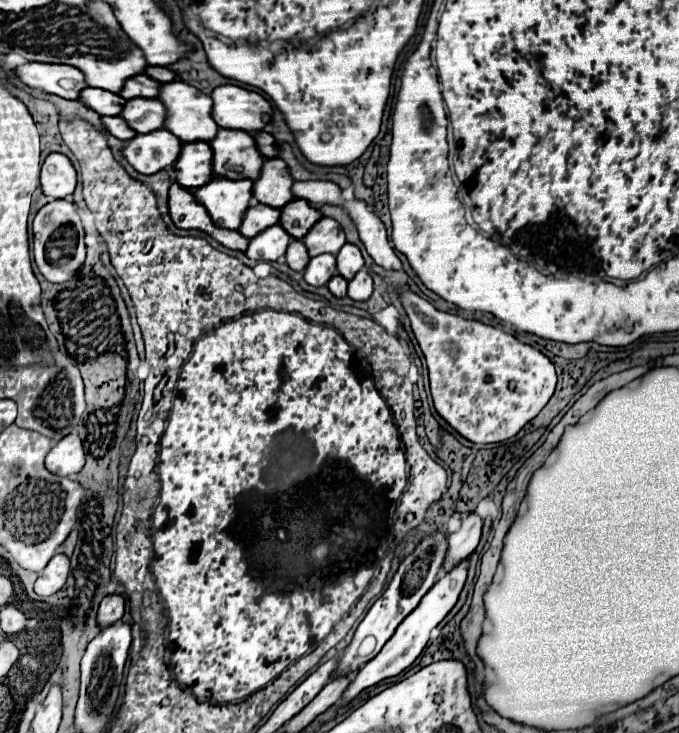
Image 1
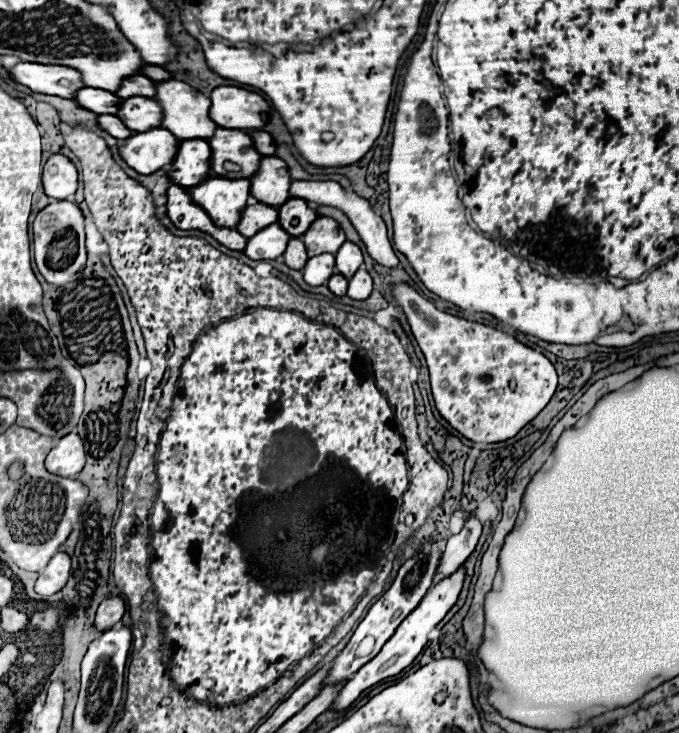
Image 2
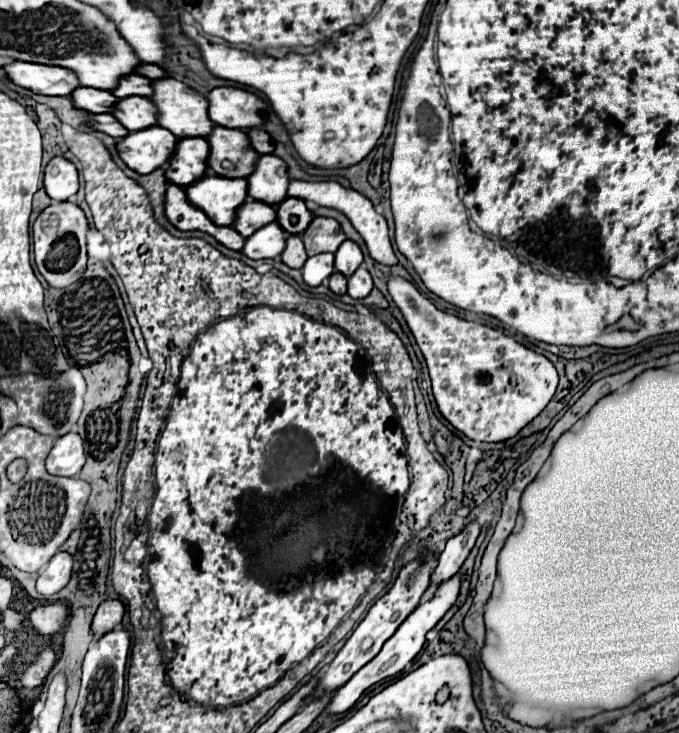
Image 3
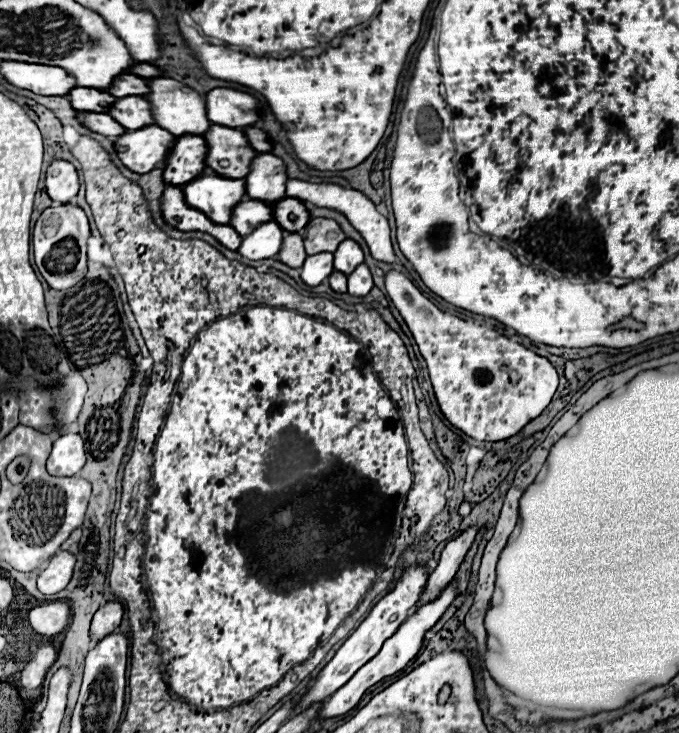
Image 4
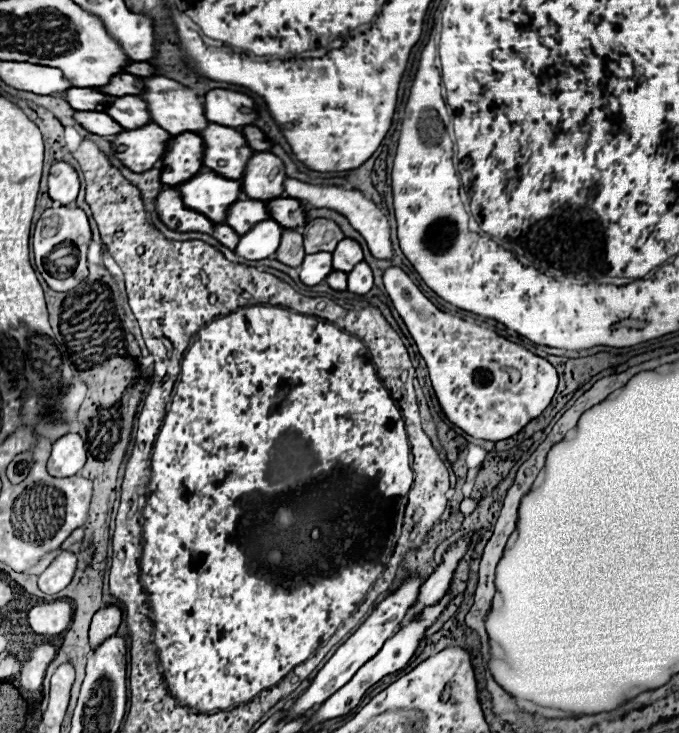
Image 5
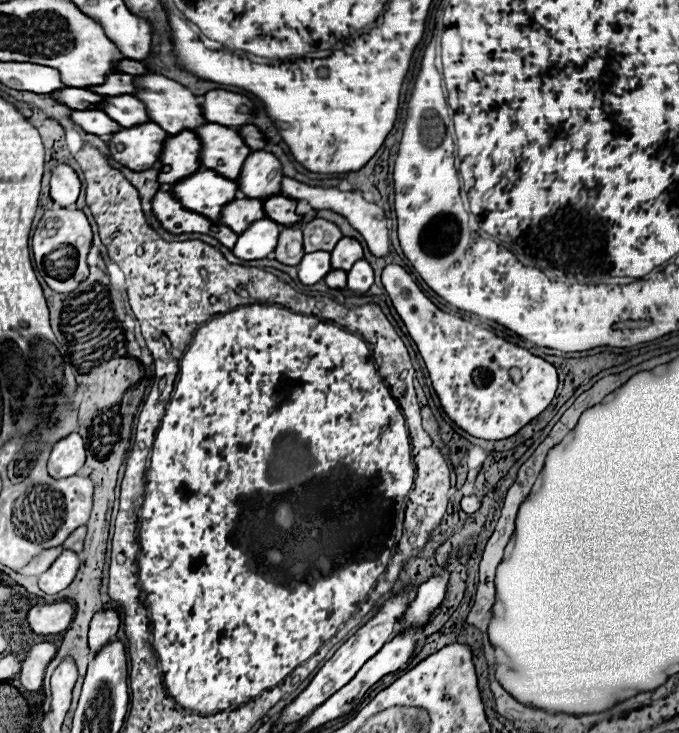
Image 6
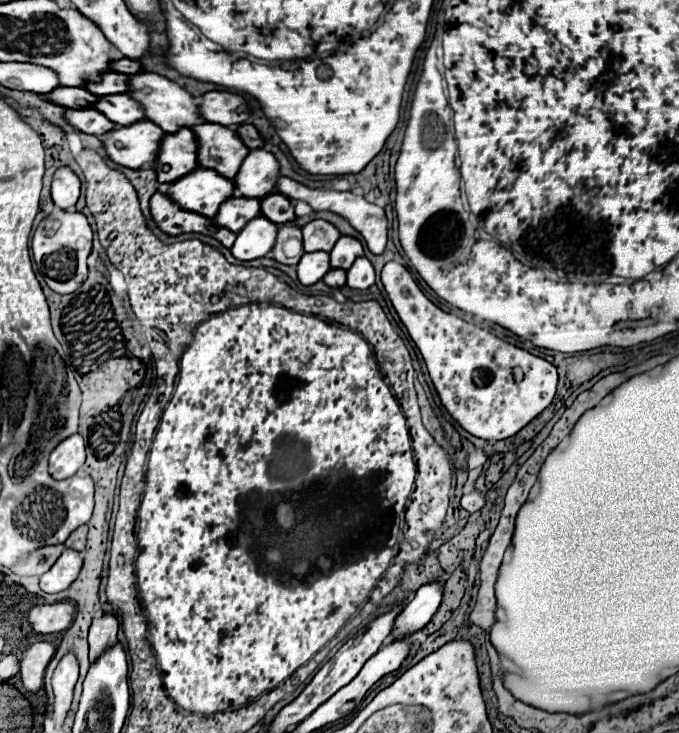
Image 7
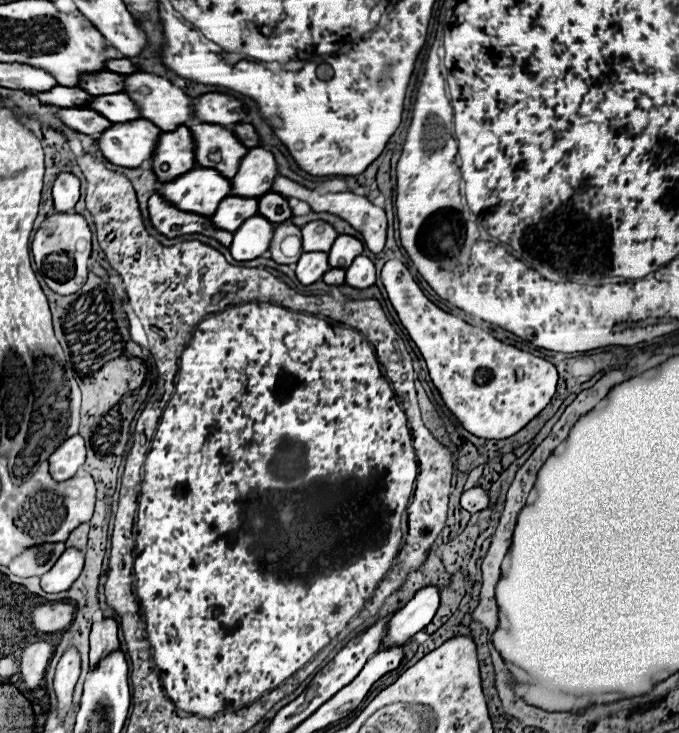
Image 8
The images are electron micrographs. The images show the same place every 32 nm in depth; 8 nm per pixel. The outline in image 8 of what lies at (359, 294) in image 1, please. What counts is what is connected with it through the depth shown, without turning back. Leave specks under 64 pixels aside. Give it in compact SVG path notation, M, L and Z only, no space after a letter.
M356 256L354 262L346 268L346 284L354 288L368 288L376 282L376 268L370 258Z

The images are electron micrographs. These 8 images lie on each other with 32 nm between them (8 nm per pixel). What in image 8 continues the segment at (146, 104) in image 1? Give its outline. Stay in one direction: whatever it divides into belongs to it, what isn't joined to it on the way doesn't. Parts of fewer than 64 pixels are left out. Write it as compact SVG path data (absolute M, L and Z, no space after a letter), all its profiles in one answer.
M102 94L96 96L86 104L86 108L98 112L100 116L108 118L110 122L124 122L124 120L136 120L140 118L136 104L124 94Z

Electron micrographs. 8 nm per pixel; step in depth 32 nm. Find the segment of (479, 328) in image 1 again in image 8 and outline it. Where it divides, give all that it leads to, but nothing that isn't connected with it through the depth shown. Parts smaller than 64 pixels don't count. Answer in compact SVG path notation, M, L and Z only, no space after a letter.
M388 260L380 276L400 322L422 352L444 404L468 432L488 440L510 438L550 404L558 382L554 364L530 352L506 346L492 334L440 310L422 294L410 270L400 260Z

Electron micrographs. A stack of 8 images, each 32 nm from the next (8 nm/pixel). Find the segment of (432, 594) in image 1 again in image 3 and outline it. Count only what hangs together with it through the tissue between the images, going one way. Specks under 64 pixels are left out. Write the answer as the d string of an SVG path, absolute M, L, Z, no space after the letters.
M456 574L452 580L444 582L438 590L436 590L436 596L432 596L432 600L426 600L422 602L406 620L404 624L400 624L400 628L396 630L396 634L384 642L384 648L378 652L378 656L374 656L374 660L370 660L364 668L360 668L356 672L356 676L352 676L352 680L348 680L348 684L344 684L342 688L338 688L332 696L332 700L328 702L328 706L324 708L324 714L342 714L342 712L348 712L362 696L362 692L366 688L370 688L372 684L376 684L378 680L382 678L388 678L388 676L394 676L398 672L402 672L416 656L418 652L422 650L424 642L426 642L426 632L430 632L438 620L448 612L448 608L456 602L458 598L458 590L460 590L460 576Z

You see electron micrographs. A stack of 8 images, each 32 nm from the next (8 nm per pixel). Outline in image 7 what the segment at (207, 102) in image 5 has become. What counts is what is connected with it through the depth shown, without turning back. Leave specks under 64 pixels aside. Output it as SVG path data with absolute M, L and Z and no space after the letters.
M208 92L198 104L198 114L204 122L220 126L238 126L244 124L250 116L248 104L244 98L228 92Z

